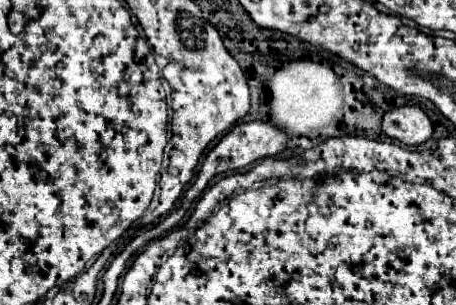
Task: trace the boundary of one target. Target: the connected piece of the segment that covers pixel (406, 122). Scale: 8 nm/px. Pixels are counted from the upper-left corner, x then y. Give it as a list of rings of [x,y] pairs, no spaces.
[[[405,105],[383,115],[383,131],[387,137],[405,145],[421,145],[433,135],[433,125],[419,107]]]

